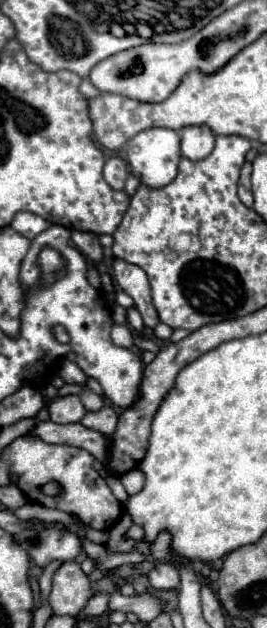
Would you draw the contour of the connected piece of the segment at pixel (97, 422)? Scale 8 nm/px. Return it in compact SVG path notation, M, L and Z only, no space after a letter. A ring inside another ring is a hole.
M105 406L103 410L87 412L83 416L81 424L95 430L95 432L101 432L103 436L111 436L115 432L115 426L117 426L117 414L111 406Z

